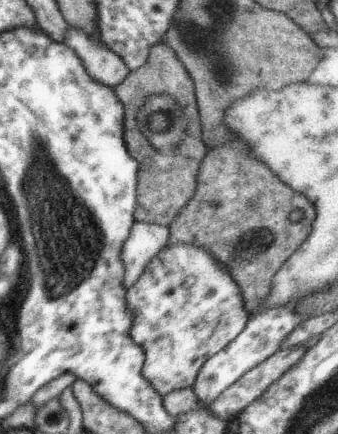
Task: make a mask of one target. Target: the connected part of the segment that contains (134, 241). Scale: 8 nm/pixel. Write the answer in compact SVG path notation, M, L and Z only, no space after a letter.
M136 221L130 228L124 245L124 288L129 288L140 279L151 260L168 243L168 226Z

